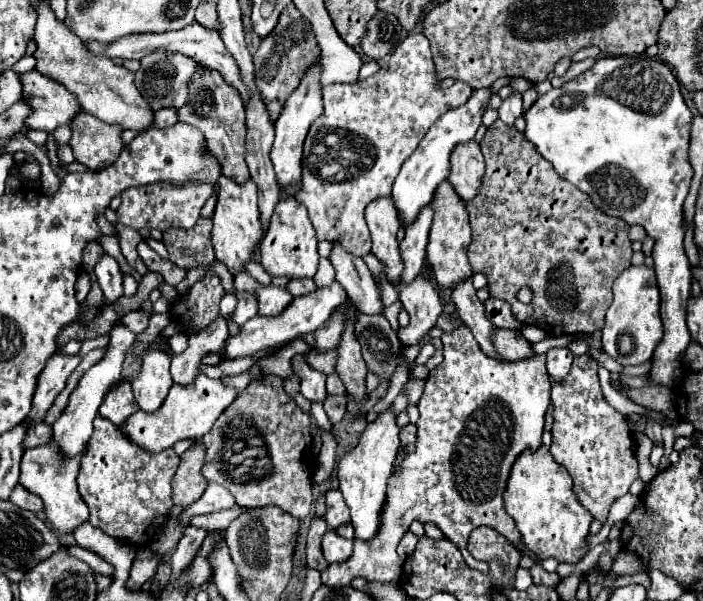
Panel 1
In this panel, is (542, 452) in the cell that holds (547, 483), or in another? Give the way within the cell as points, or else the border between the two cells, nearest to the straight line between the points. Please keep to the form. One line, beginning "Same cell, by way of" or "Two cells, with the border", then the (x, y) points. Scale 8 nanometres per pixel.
Same cell, by way of (540, 468)

